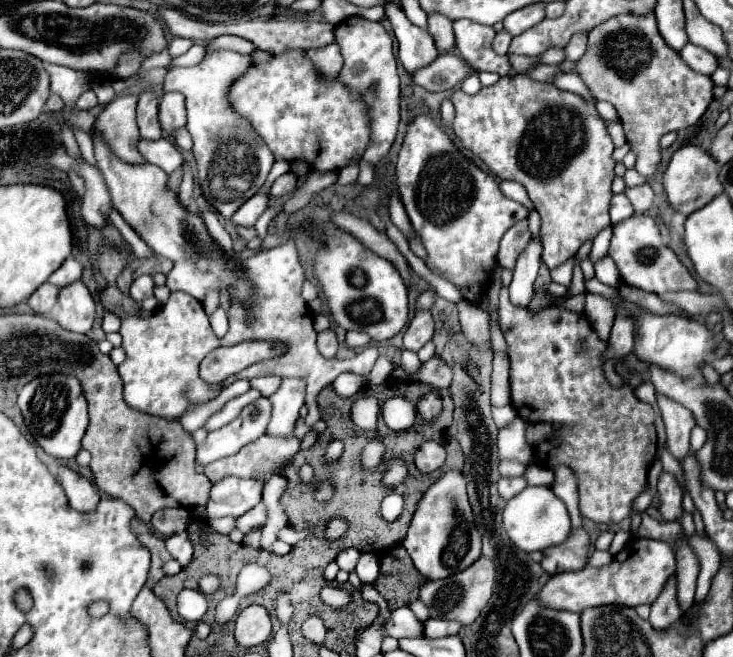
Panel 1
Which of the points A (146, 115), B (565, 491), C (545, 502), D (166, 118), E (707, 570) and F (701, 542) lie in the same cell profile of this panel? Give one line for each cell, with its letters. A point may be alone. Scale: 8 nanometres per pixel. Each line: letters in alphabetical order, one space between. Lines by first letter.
A
B
C
D
E F

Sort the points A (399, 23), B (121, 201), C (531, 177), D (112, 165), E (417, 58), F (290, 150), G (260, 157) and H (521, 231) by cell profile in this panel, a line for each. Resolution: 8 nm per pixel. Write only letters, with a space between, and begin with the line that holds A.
A E
B D
C
F
G
H

